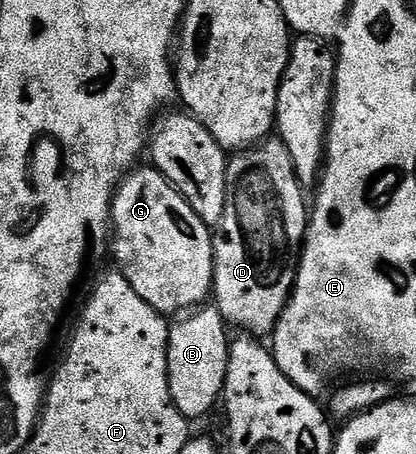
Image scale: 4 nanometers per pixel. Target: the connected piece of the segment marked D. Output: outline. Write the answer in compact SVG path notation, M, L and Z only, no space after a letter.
M268 137L254 149L230 156L227 165L225 213L213 231L213 303L222 313L224 323L232 328L239 327L235 329L240 332L256 337L270 336L275 330L275 324L283 316L287 302L291 300L309 222L309 203L308 200L307 203L303 200L303 191L305 187L297 177L293 157L283 140L278 137Z

